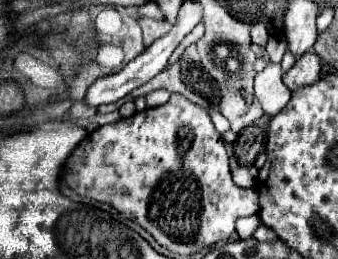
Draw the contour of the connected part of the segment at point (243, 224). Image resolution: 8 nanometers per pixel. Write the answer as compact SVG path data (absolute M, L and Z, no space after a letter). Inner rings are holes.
M249 215L249 217L241 217L237 221L237 233L239 233L239 239L247 241L247 239L253 239L253 233L257 231L257 227L261 225L261 219L257 215Z

